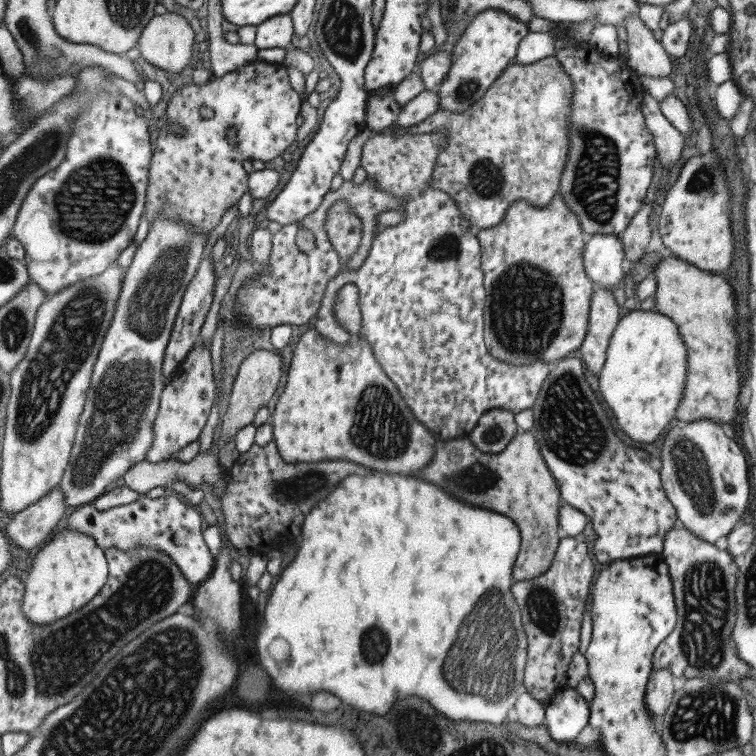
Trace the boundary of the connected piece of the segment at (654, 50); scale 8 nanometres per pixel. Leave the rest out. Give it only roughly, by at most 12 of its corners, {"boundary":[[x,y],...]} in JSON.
{"boundary":[[638,15],[628,30],[626,65],[638,76],[672,78],[672,60]]}

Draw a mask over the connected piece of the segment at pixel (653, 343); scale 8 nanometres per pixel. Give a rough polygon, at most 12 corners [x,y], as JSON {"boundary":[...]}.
{"boundary":[[631,310],[598,374],[620,428],[656,442],[688,372],[676,323]]}

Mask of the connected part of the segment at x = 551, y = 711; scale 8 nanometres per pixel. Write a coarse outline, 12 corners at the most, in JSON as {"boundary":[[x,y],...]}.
{"boundary":[[564,686],[545,704],[556,741],[573,741],[589,723],[589,702]]}

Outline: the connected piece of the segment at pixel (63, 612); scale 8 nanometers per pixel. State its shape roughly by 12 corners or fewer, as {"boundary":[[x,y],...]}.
{"boundary":[[55,531],[32,560],[23,616],[46,626],[102,590],[105,550]]}

